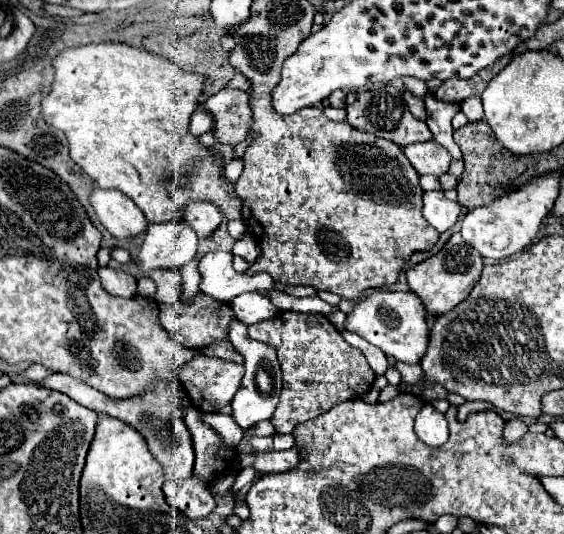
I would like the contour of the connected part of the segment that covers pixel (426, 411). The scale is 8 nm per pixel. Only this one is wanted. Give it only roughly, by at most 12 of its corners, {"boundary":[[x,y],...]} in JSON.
{"boundary":[[432,404],[422,406],[414,430],[428,446],[448,440],[446,418]]}

